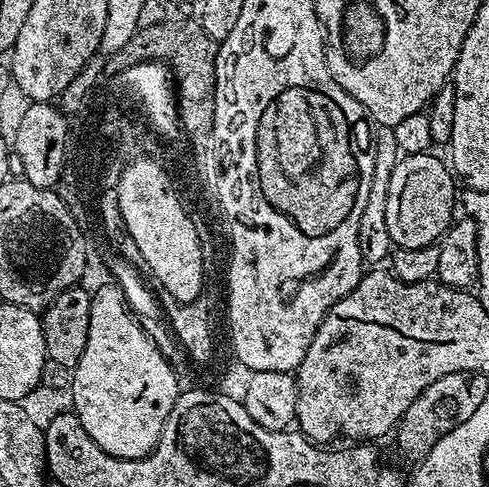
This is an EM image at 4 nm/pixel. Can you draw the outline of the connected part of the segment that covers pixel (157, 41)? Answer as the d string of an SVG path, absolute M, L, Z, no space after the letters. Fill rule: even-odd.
M165 20L162 24L142 23L127 46L109 62L109 69L125 68L125 65L143 59L167 59L177 70L178 79L183 84L183 112L193 116L193 136L197 150L207 150L207 138L212 137L215 126L215 70L217 69L218 41L207 38L203 26L193 20Z

